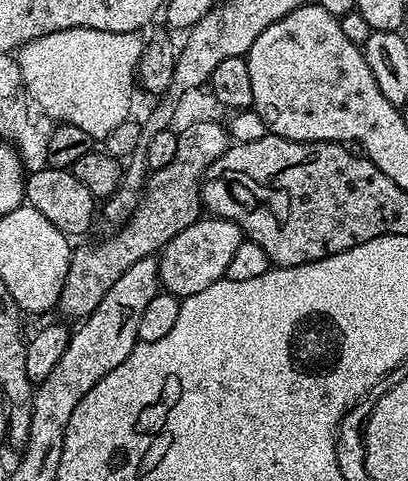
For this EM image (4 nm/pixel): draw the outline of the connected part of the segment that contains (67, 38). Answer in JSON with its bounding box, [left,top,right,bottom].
[19,29,142,139]

